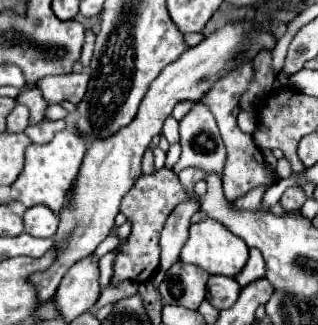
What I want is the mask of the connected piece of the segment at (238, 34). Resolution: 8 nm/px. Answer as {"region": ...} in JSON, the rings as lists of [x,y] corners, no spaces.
{"region":[[[246,21],[236,25],[226,25],[218,31],[214,31],[210,37],[200,41],[196,47],[188,49],[180,55],[178,61],[168,65],[160,77],[156,77],[140,103],[140,109],[136,117],[120,129],[120,133],[114,133],[112,137],[106,137],[104,141],[92,141],[88,145],[88,151],[84,155],[84,161],[80,165],[80,173],[76,177],[76,189],[72,189],[70,197],[66,197],[66,203],[60,211],[60,227],[56,233],[54,243],[68,239],[68,247],[62,251],[62,255],[52,263],[50,269],[36,273],[30,277],[30,281],[38,287],[40,303],[46,303],[54,293],[58,283],[62,281],[64,273],[78,263],[80,259],[94,253],[94,249],[110,235],[114,227],[114,217],[118,215],[120,199],[130,191],[140,171],[140,159],[144,151],[148,149],[154,135],[162,131],[164,119],[172,113],[174,105],[180,101],[198,101],[212,83],[228,71],[232,65],[236,65],[236,55],[246,51],[248,57],[254,57],[260,49],[272,49],[276,45],[276,39],[268,33],[256,33]]]}

